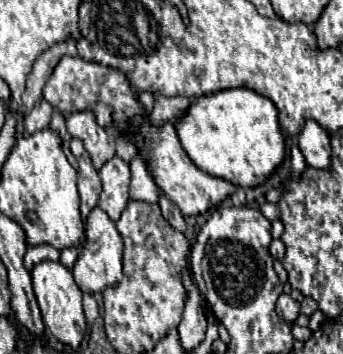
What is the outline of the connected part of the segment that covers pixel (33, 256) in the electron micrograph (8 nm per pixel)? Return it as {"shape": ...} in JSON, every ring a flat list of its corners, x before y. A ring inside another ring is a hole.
{"shape":[[30,245,26,255,24,255,24,267,28,267,28,271,30,271,34,265,38,265,38,263,42,263,46,259,58,261,60,251,56,247,52,247,52,245]]}

